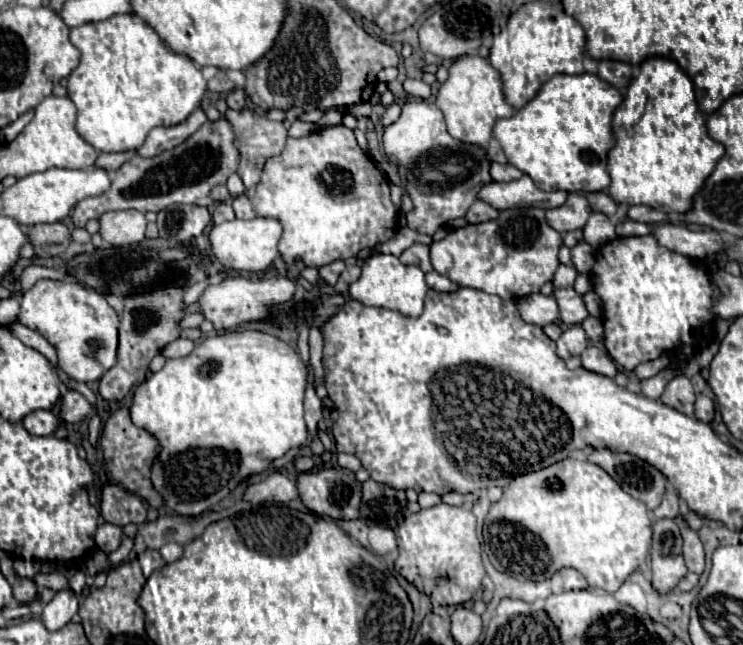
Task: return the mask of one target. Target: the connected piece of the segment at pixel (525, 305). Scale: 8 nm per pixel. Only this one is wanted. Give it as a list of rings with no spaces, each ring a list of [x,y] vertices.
[[[532,294],[518,300],[518,310],[524,322],[546,326],[558,320],[558,306],[552,300],[552,296],[544,294]]]

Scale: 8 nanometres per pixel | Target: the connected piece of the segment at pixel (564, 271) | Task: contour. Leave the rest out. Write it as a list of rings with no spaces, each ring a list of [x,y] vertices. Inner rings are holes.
[[[560,264],[552,280],[554,288],[557,289],[557,288],[573,287],[577,275],[578,272],[575,270],[574,267]]]

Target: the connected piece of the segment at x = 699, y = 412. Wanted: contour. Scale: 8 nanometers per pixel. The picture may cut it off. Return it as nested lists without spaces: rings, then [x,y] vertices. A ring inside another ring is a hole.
[[[698,396],[696,398],[696,418],[710,424],[714,418],[714,402],[708,396]]]

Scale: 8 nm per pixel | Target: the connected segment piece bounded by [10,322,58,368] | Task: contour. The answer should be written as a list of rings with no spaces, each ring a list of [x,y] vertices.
[[[20,322],[12,324],[10,330],[12,330],[12,334],[18,336],[26,346],[30,346],[30,348],[38,350],[40,354],[44,354],[44,356],[48,358],[48,362],[50,362],[52,366],[58,368],[58,358],[56,358],[56,350],[54,350],[54,346],[50,346],[50,344],[36,332],[36,330],[30,330],[30,328],[22,326]]]

